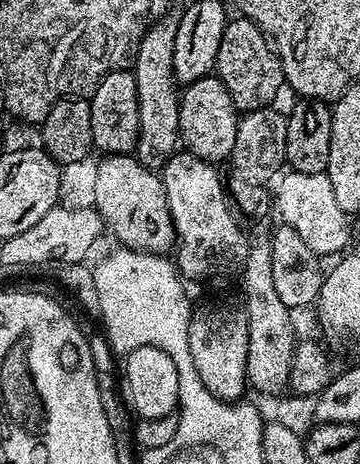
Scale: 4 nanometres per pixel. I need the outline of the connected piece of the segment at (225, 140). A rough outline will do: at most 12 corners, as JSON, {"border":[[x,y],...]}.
{"border":[[219,77],[186,83],[179,133],[188,151],[226,163],[240,119]]}

